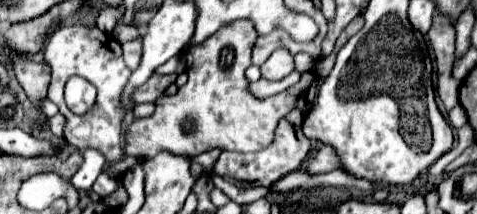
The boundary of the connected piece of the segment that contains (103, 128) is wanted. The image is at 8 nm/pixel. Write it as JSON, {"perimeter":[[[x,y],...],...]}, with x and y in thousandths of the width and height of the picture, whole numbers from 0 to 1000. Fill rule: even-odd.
{"perimeter":[[[145,117],[124,126],[99,192],[94,220],[94,285],[107,304],[107,397],[103,397],[103,463],[124,500],[124,519],[140,547],[136,584],[136,659],[149,668],[161,696],[199,696],[220,734],[216,799],[229,808],[229,827],[245,836],[249,808],[233,790],[237,762],[249,762],[266,734],[258,678],[254,678],[254,575],[262,556],[262,509],[254,491],[258,397],[266,397],[275,360],[275,322],[258,285],[254,210],[249,192],[208,145],[203,126],[174,126],[174,117]],[[149,350],[166,350],[195,388],[203,407],[203,472],[178,537],[157,537],[140,509],[132,472],[132,407]]]}

